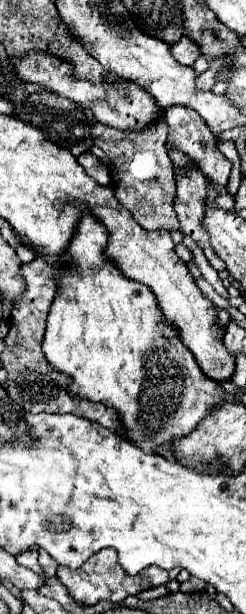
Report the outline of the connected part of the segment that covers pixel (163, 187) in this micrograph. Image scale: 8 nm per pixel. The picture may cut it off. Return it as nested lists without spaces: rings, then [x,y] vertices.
[[[159,118],[159,122],[151,124],[141,132],[123,132],[119,128],[111,128],[105,124],[91,126],[93,142],[107,154],[109,158],[109,174],[111,188],[123,208],[131,212],[131,216],[145,230],[179,230],[177,214],[173,210],[173,166],[167,156],[167,122]]]

